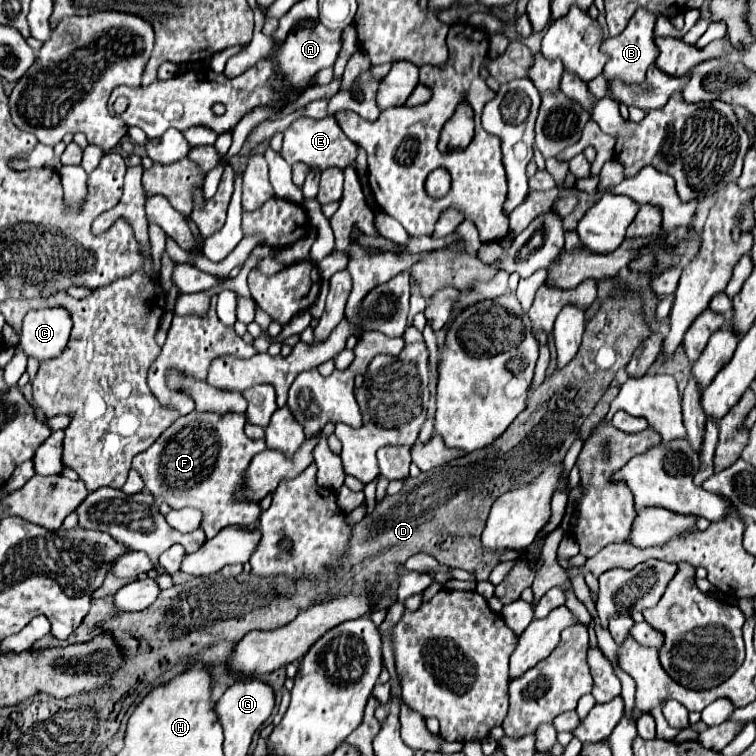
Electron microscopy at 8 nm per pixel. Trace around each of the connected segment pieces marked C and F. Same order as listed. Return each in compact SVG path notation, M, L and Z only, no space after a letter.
M63 308L33 310L27 312L19 334L19 346L27 358L35 358L39 364L57 358L69 342L71 318Z
M191 412L177 418L177 422L173 422L173 426L169 426L169 430L149 446L149 450L143 450L133 458L133 470L141 474L147 492L167 502L173 510L191 506L203 512L201 530L207 540L215 538L225 526L257 522L261 516L259 502L237 498L243 490L243 478L251 458L265 450L265 440L247 438L243 424L245 414Z

